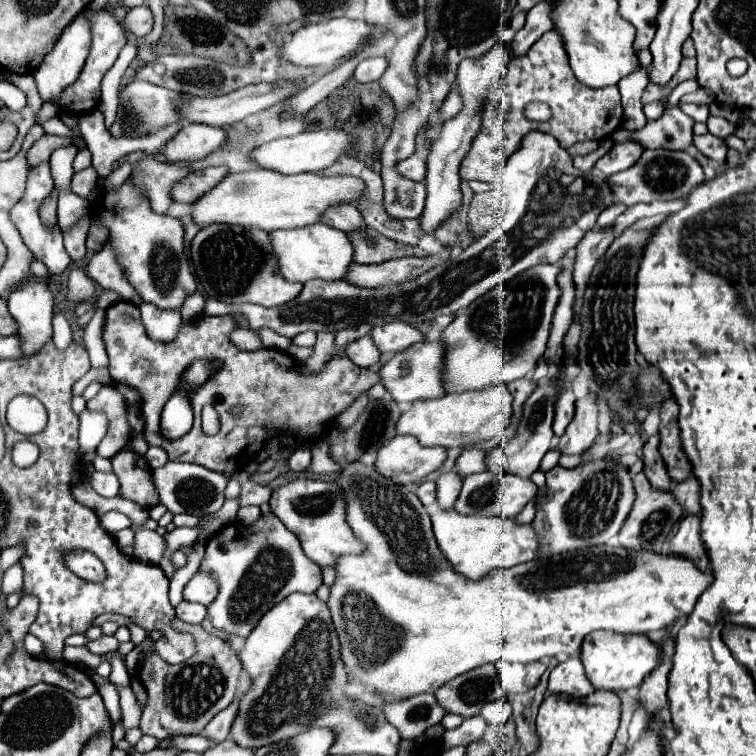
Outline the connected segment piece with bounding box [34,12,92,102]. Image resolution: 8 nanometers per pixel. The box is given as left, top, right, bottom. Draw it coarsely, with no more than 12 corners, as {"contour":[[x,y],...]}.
{"contour":[[82,12],[34,72],[44,102],[78,78],[92,40]]}

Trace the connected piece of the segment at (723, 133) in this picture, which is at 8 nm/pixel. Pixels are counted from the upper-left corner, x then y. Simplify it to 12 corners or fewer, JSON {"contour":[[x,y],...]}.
{"contour":[[710,116],[706,124],[714,136],[726,138],[736,128],[724,118]]}

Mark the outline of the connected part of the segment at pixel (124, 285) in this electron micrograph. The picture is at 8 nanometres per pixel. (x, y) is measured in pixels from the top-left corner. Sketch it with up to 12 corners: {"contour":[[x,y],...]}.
{"contour":[[110,244],[90,258],[88,276],[136,306],[142,302],[116,264]]}

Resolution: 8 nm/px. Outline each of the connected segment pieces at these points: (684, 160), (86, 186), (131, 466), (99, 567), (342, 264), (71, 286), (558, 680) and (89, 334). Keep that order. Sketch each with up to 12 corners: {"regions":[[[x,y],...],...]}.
{"regions":[[[644,150],[608,176],[624,206],[676,200],[702,184],[702,166],[682,150]],[[90,168],[72,178],[72,190],[87,198],[98,188],[100,176]],[[122,450],[112,458],[120,496],[142,508],[158,504],[144,456]],[[86,550],[66,552],[64,562],[84,580],[104,580],[104,564]],[[326,224],[270,234],[286,280],[342,280],[350,238]],[[84,269],[69,274],[67,299],[76,304],[95,295]],[[580,660],[558,664],[548,692],[582,700],[594,692]],[[98,308],[84,328],[92,368],[108,366],[102,340],[104,310]]]}

